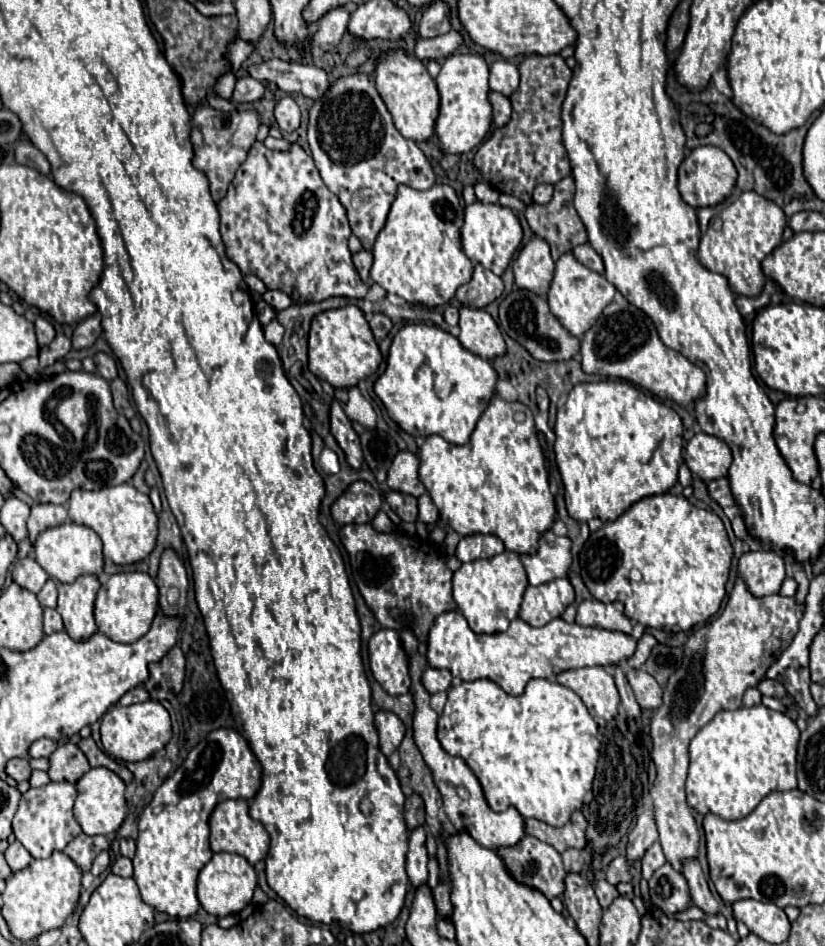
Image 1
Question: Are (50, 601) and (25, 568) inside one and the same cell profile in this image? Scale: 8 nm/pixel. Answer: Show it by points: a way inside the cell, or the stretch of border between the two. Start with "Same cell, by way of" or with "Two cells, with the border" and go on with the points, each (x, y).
Two cells, with the border (37, 594), (39, 593), (39, 591), (41, 591), (43, 585), (45, 585), (45, 583), (50, 578)

